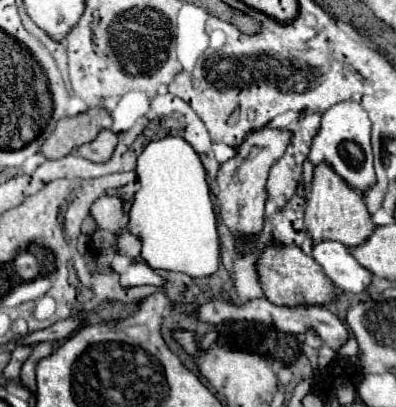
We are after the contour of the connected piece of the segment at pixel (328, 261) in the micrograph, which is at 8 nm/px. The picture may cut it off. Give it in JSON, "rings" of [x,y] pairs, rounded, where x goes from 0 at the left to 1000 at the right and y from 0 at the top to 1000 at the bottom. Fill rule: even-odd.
{"rings":[[[806,590],[790,600],[785,629],[816,658],[821,678],[866,717],[917,717],[937,693],[937,668],[917,658],[861,595]]]}

